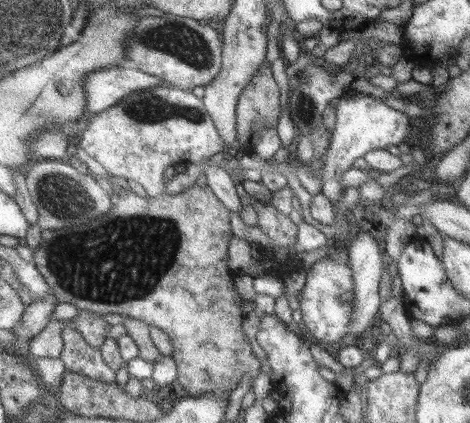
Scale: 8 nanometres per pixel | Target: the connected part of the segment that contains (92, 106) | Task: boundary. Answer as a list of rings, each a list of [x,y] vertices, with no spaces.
[[[110,66],[88,72],[84,76],[83,91],[88,107],[84,110],[84,114],[91,116],[100,113],[122,101],[124,97],[138,91],[147,91],[158,84],[169,85],[168,81],[156,75],[122,66]]]

